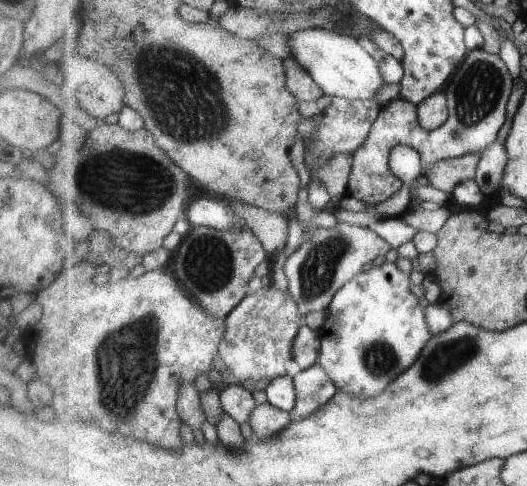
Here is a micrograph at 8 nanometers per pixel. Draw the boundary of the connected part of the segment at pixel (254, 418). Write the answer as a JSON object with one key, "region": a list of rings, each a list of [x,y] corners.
{"region":[[[266,401],[252,412],[250,426],[258,439],[272,440],[293,420],[291,412],[284,411]]]}

